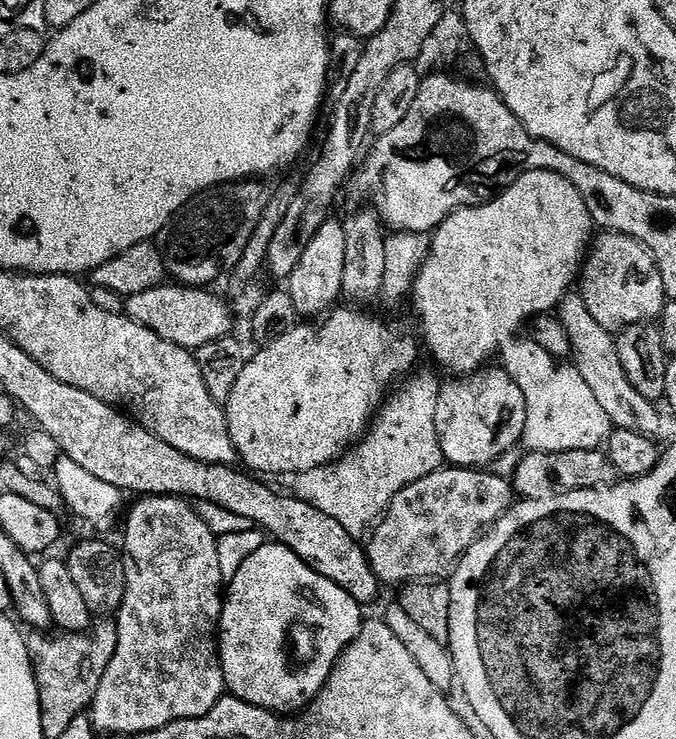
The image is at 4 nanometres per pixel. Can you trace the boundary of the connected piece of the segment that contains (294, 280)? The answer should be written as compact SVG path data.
M329 218L314 234L306 246L296 269L288 275L286 291L293 300L294 310L300 318L320 318L329 310L337 307L341 299L344 283L342 266L346 258L346 234L344 225L338 219Z

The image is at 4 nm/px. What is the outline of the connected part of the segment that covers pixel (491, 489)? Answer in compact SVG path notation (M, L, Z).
M437 468L426 474L426 478L407 484L371 529L366 553L373 574L384 586L436 582L451 577L460 557L508 513L513 503L511 483L491 470Z

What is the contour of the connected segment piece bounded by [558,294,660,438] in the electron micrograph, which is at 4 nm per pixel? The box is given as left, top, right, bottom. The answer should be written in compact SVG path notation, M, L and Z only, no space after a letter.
M579 294L565 295L558 305L558 315L572 347L571 359L574 367L586 378L586 386L590 386L594 398L598 398L602 410L612 419L616 428L640 432L644 436L655 437L660 428L660 416L656 413L657 405L653 401L642 398L634 386L630 386L630 378L622 370L622 362L618 362L618 350L613 333L608 332L594 318L590 318L590 310Z

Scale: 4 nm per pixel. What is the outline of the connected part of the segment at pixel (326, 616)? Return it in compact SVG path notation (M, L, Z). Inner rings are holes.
M277 542L256 546L227 585L218 629L220 669L231 695L277 714L296 714L308 707L330 678L340 653L360 632L362 608L344 589L307 565L292 549Z

